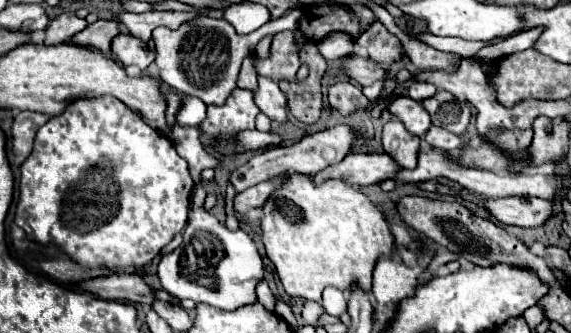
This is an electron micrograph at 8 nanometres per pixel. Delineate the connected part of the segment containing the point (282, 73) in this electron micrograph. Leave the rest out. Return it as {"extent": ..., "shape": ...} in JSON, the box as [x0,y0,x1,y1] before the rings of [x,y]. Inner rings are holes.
{"extent":[255,31,301,81],"shape":[[[281,31],[273,37],[271,43],[271,55],[267,59],[255,59],[255,69],[263,77],[271,77],[273,81],[279,79],[295,79],[301,63],[297,55],[295,45],[295,33],[293,31]]]}

